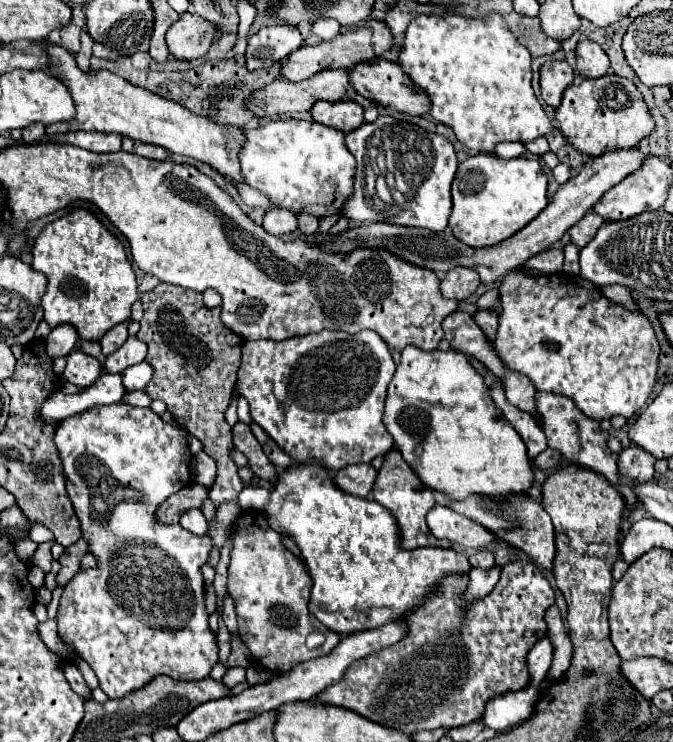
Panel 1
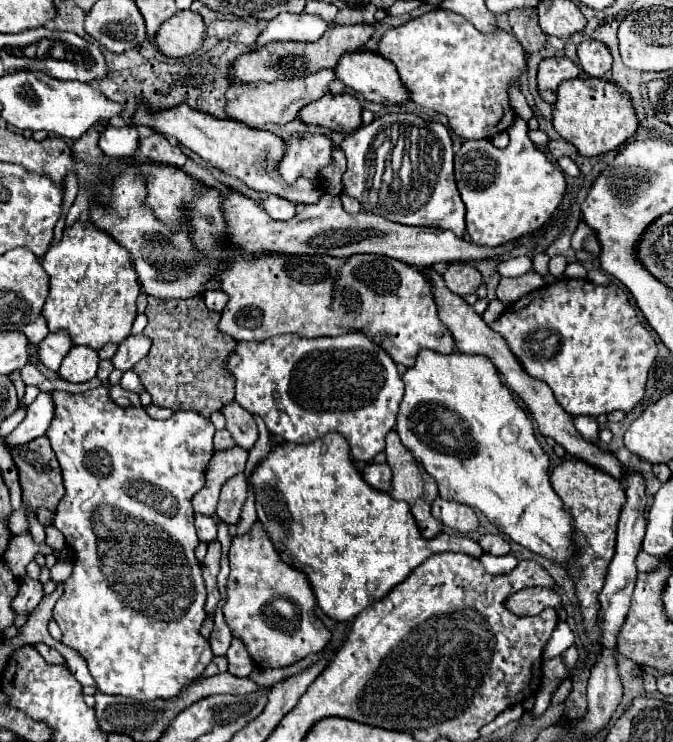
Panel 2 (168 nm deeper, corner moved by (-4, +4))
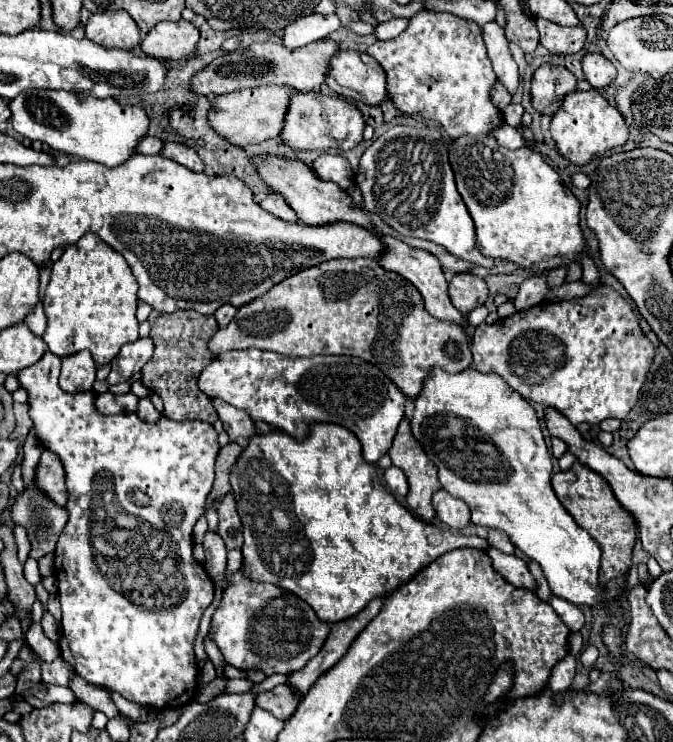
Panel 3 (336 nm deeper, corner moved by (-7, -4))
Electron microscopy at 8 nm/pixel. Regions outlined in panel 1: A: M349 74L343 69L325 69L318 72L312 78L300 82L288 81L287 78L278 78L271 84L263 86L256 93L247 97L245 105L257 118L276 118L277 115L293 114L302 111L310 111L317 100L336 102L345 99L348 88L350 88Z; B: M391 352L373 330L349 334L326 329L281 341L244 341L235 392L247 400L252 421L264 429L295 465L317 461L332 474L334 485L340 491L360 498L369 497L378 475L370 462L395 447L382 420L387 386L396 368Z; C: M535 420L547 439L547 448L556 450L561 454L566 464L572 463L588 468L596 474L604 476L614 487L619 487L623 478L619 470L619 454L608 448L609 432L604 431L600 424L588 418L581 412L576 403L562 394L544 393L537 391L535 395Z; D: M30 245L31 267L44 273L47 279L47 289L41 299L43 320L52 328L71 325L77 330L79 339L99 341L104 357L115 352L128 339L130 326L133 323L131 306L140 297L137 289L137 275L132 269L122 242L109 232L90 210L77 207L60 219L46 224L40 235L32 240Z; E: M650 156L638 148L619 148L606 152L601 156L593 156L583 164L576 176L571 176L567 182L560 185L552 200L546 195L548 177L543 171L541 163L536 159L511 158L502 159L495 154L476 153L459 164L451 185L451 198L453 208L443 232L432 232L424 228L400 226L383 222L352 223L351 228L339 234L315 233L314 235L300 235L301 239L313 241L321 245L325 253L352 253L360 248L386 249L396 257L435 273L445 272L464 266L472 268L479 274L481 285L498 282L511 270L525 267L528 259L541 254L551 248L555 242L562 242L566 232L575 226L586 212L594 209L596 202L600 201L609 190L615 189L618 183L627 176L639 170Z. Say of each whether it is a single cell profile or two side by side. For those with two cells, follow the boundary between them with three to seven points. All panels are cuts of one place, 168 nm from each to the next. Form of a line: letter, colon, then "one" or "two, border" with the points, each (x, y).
A: one
B: two, border (369, 463), (352, 463), (336, 470), (332, 474)
C: one
D: two, border (130, 317), (116, 323), (99, 341)
E: two, border (549, 201), (515, 233), (491, 246), (468, 246), (456, 237), (448, 226)

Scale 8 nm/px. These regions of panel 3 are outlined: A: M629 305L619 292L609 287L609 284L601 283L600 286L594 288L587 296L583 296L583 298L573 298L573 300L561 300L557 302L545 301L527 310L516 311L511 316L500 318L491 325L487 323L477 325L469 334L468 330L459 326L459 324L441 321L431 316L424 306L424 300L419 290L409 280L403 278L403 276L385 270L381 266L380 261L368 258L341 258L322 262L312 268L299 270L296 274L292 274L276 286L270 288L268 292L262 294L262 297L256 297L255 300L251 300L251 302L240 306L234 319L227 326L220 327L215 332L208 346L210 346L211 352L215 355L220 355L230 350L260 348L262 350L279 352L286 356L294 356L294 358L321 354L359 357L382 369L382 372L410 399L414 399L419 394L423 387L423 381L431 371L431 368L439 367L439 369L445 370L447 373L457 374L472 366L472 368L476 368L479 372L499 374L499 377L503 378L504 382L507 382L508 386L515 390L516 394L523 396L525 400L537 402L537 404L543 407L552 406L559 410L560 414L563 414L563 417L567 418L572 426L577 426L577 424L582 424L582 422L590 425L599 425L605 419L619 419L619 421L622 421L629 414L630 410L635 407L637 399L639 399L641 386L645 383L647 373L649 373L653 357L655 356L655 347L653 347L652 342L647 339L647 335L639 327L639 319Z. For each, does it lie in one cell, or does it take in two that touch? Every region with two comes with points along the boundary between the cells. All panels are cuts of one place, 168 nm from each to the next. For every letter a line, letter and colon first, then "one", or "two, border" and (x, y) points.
A: two, border (470, 334), (470, 350), (471, 365)

